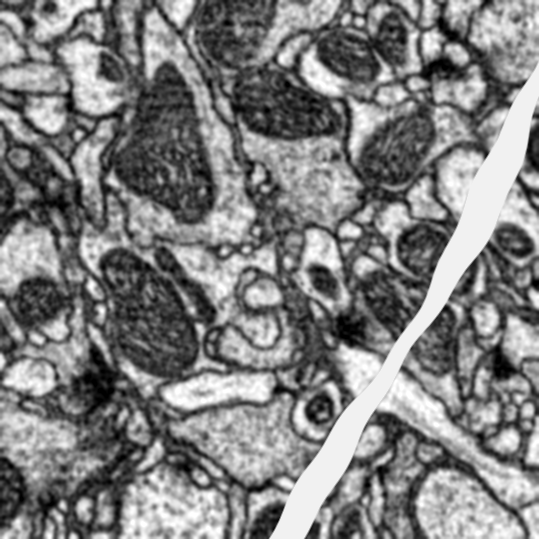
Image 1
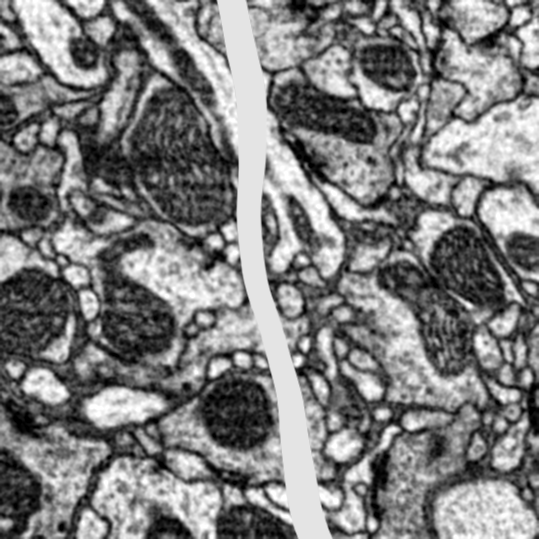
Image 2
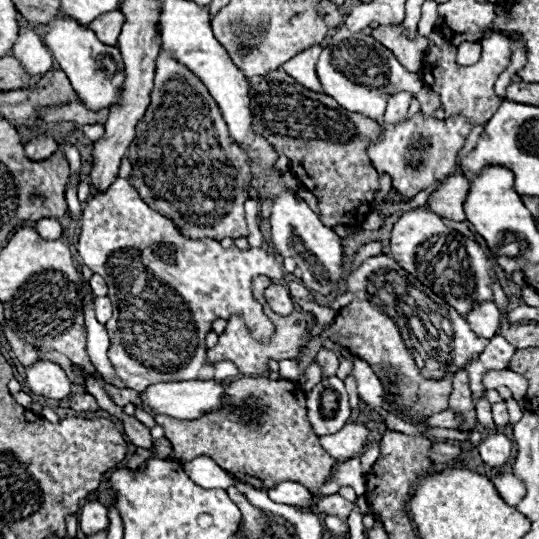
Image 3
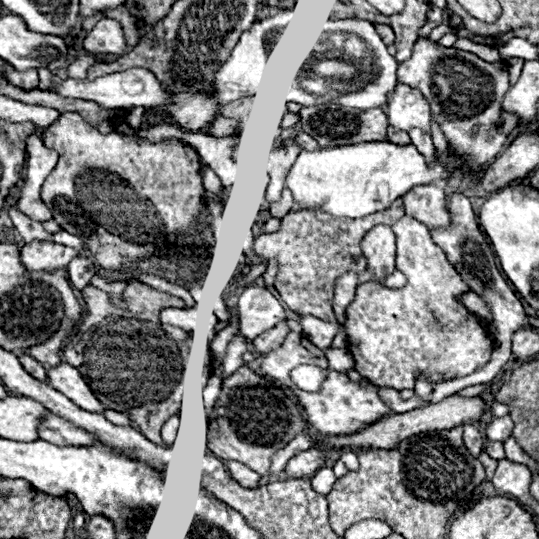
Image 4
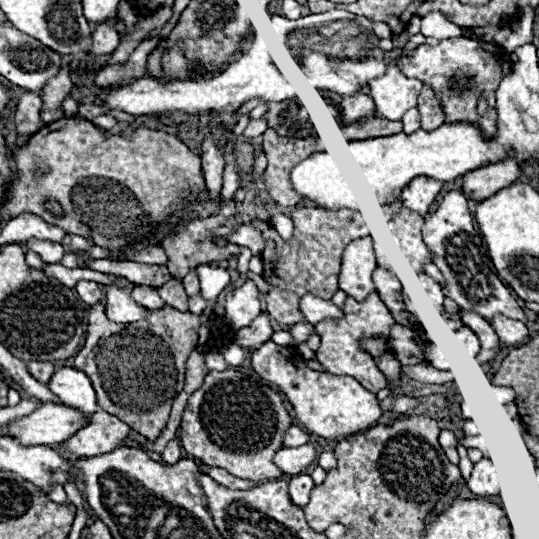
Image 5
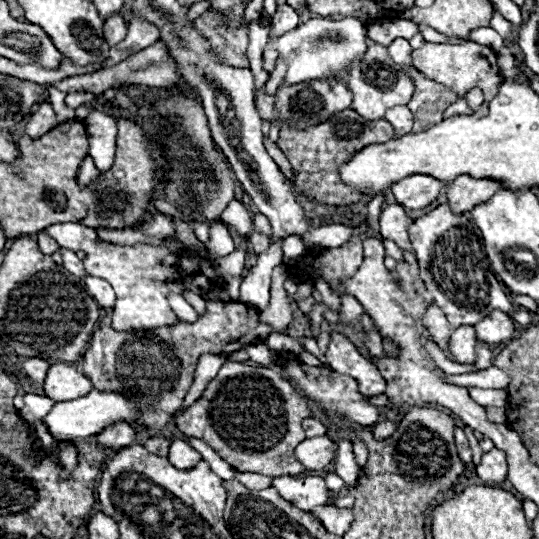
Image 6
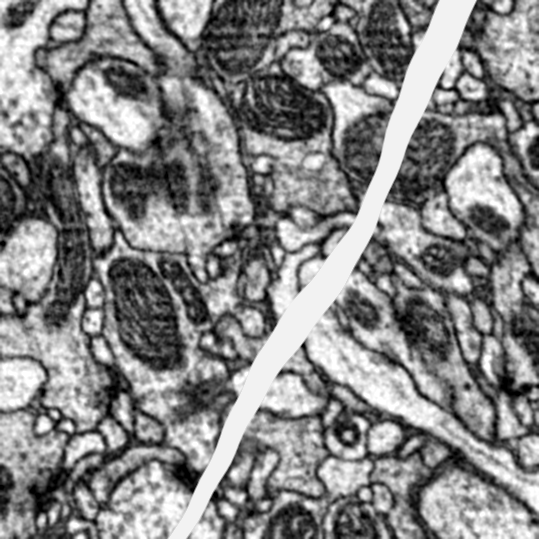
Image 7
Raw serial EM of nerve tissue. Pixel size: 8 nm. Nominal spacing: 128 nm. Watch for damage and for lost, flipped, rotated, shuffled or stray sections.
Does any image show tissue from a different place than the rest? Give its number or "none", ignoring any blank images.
none

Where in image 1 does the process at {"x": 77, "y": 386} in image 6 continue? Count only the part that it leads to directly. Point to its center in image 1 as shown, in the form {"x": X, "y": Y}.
{"x": 33, "y": 378}

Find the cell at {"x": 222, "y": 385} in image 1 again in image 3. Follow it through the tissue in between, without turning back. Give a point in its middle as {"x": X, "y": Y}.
{"x": 184, "y": 401}

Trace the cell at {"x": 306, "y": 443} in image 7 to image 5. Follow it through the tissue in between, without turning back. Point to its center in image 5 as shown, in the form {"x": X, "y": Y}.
{"x": 235, "y": 423}

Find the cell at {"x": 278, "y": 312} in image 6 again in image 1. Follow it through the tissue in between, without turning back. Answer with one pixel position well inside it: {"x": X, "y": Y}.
{"x": 264, "y": 293}

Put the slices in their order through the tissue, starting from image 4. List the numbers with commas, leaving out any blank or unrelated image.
4, 5, 6, 2, 3, 1, 7

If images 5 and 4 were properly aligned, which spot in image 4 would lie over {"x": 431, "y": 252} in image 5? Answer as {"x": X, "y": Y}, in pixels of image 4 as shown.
{"x": 437, "y": 257}

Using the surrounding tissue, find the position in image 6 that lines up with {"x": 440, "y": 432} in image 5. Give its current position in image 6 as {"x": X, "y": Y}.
{"x": 453, "y": 426}

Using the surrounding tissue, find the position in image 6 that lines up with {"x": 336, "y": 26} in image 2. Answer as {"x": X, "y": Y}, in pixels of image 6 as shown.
{"x": 315, "y": 30}

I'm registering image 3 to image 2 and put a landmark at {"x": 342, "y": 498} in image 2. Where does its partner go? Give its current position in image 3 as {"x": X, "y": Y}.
{"x": 327, "y": 501}

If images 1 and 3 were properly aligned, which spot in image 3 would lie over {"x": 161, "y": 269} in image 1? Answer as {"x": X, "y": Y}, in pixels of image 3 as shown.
{"x": 168, "y": 273}

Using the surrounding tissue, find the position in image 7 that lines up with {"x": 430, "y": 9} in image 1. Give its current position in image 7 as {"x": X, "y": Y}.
{"x": 420, "y": 5}

